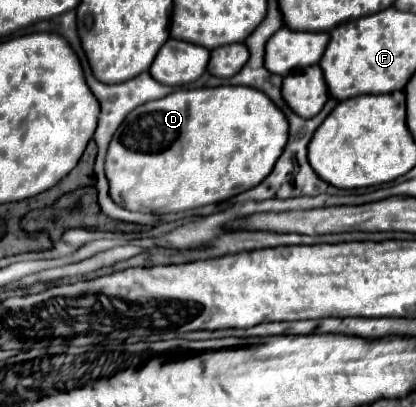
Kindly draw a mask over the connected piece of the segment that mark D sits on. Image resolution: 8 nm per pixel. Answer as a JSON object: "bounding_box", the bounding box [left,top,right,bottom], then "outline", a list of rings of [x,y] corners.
{"bounding_box":[106,85,288,215],"outline":[[[222,85],[174,91],[134,109],[114,133],[106,155],[110,195],[128,211],[154,215],[228,201],[268,177],[284,141],[288,121],[258,89]]]}

